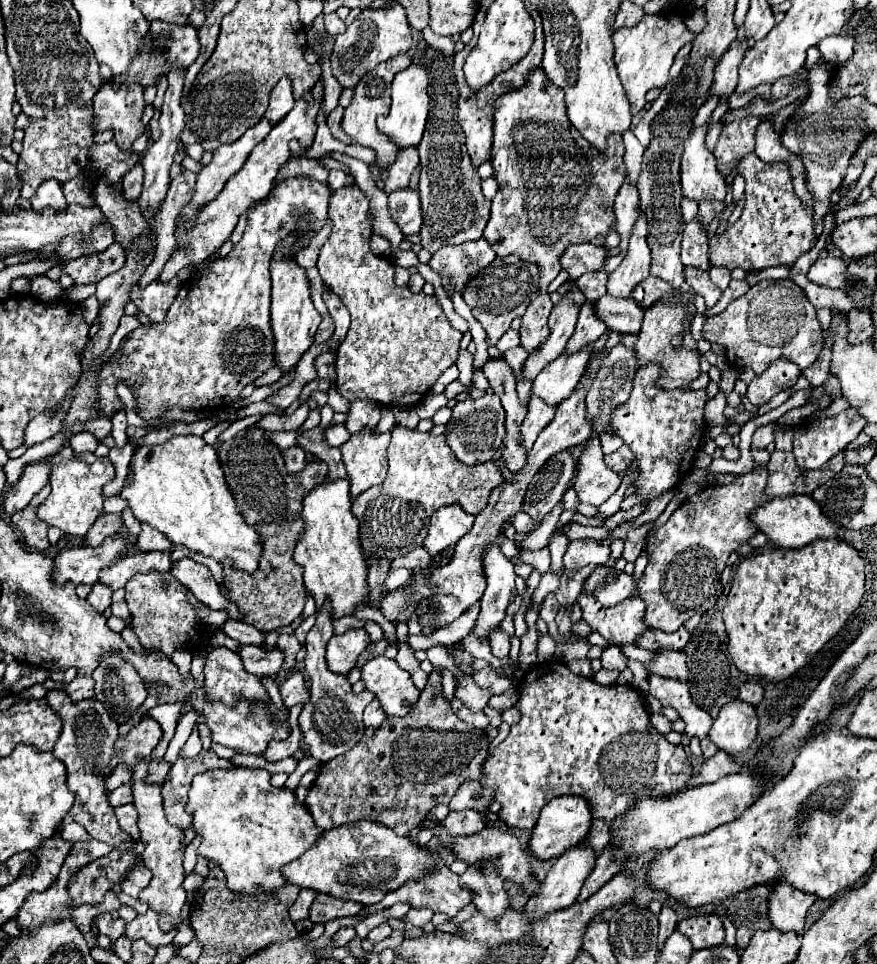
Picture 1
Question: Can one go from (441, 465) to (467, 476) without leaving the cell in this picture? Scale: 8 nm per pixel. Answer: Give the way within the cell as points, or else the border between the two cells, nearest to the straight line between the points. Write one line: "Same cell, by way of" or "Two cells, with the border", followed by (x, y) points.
Same cell, by way of (461, 469)

